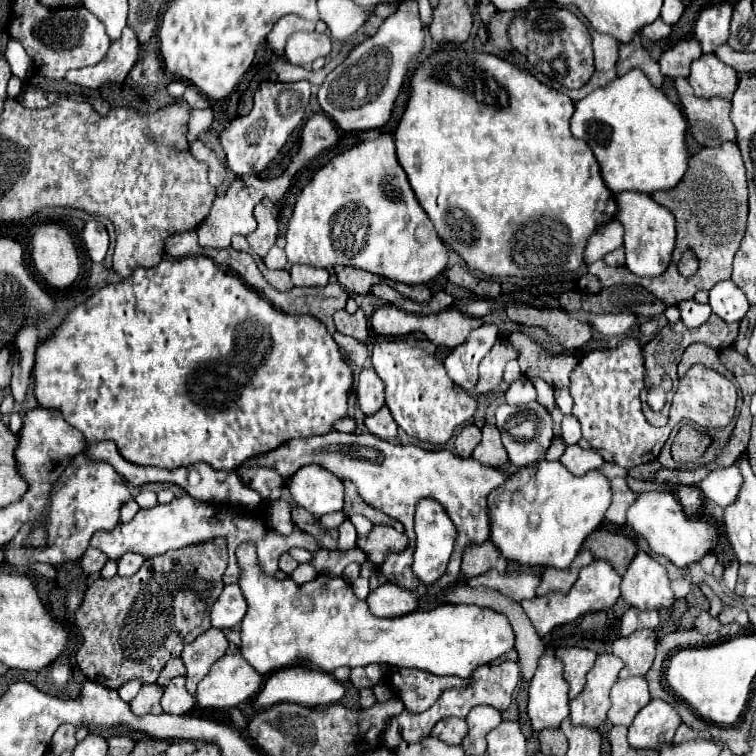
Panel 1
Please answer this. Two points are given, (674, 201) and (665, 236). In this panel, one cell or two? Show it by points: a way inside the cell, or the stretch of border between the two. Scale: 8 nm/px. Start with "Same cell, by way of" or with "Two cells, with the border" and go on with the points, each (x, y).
Two cells, with the border (671, 263), (677, 240), (675, 214), (671, 213), (666, 207), (663, 207), (663, 205), (659, 205), (650, 194)

